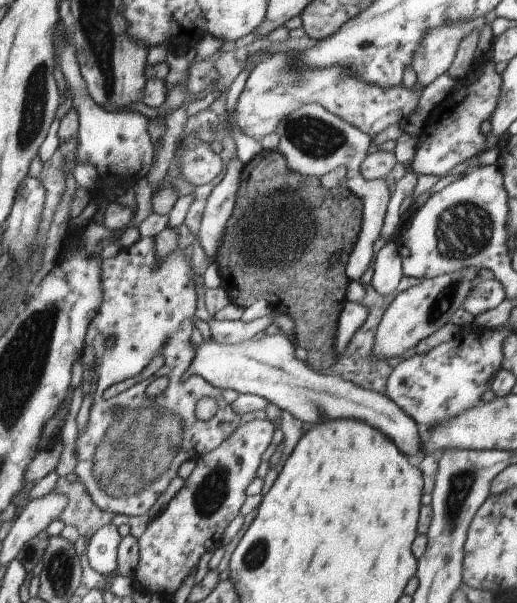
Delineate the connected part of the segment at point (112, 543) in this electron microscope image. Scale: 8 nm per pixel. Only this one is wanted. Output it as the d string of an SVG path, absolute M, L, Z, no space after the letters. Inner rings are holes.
M114 523L100 527L88 541L86 557L94 571L108 576L118 568L117 551L121 536Z

